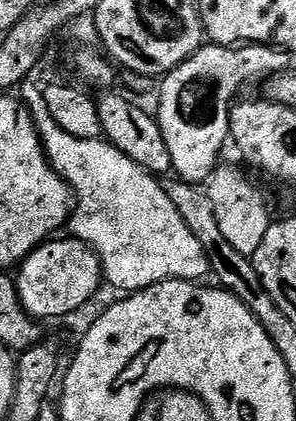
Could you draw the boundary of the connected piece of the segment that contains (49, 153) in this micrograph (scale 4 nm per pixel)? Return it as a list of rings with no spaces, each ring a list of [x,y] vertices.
[[[34,76],[26,77],[19,86],[19,97],[22,104],[28,107],[36,125],[49,165],[73,190],[75,202],[73,214],[67,222],[68,230],[77,240],[89,245],[100,255],[102,276],[107,285],[115,287],[119,293],[130,293],[167,280],[199,281],[210,274],[210,263],[203,245],[187,227],[187,223],[168,198],[164,184],[154,174],[139,167],[134,160],[127,158],[127,155],[102,138],[77,139],[63,130],[52,118],[45,90]]]

